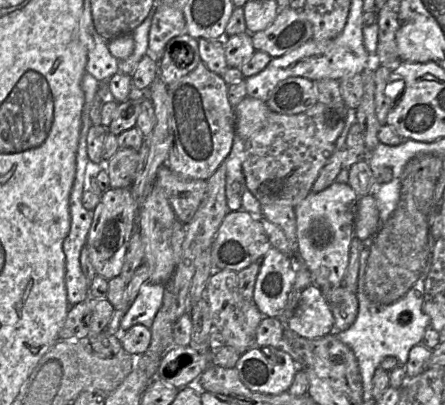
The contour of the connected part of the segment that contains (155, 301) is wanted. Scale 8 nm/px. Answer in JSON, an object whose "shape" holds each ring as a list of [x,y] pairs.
{"shape":[[[152,281],[141,285],[138,295],[120,322],[121,332],[127,331],[136,324],[142,324],[147,328],[152,326],[163,302],[164,288],[163,284]]]}

